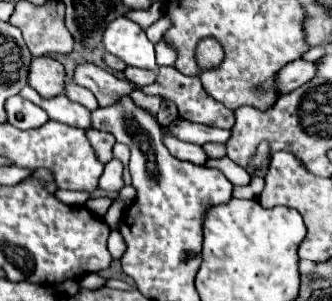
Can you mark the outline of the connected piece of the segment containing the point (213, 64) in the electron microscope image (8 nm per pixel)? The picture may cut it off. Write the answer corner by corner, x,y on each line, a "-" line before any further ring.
204,38
197,45
196,59
200,68
218,68
220,62
224,60
224,48
218,40

